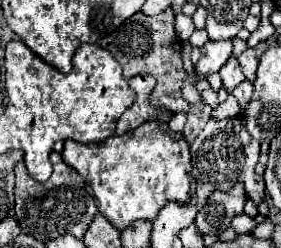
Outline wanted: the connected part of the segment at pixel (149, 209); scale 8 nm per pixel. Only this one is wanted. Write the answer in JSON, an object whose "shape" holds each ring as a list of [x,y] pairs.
{"shape":[[[145,122],[125,136],[111,136],[101,144],[65,140],[63,160],[79,174],[87,174],[99,212],[117,228],[125,230],[135,220],[155,220],[167,202],[191,200],[191,156],[181,134],[169,132],[161,122]]]}

